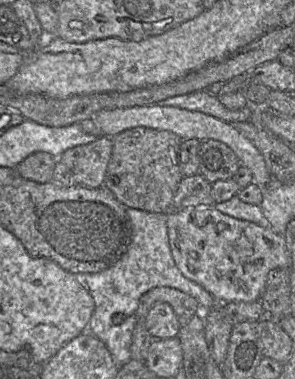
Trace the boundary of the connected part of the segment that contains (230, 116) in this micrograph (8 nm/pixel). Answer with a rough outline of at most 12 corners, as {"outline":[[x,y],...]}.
{"outline":[[205,90],[158,105],[202,112],[228,123],[249,121],[252,107],[229,110]]}

